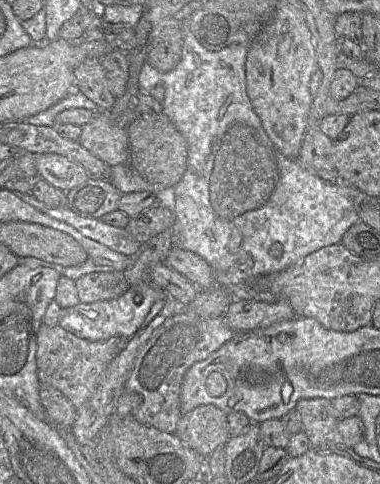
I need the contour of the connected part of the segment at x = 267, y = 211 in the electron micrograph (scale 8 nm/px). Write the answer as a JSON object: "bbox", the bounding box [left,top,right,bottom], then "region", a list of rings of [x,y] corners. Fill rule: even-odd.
{"bbox":[139,27,360,300],"region":[[[182,27],[182,35],[184,40],[182,57],[173,70],[161,72],[146,61],[139,75],[139,89],[143,93],[151,95],[157,83],[163,82],[165,84],[166,93],[162,101],[164,114],[182,134],[187,143],[188,164],[185,173],[169,195],[170,207],[176,217],[174,225],[175,245],[199,255],[208,262],[215,272],[217,286],[228,290],[234,300],[246,300],[242,296],[238,296],[240,287],[253,284],[262,276],[280,272],[321,248],[341,242],[345,232],[360,220],[354,206],[354,189],[356,188],[343,183],[328,183],[318,178],[311,173],[311,170],[307,170],[298,159],[286,157],[274,146],[247,95],[245,64],[248,46],[232,44],[221,51],[210,51],[197,40],[188,27]]]}

